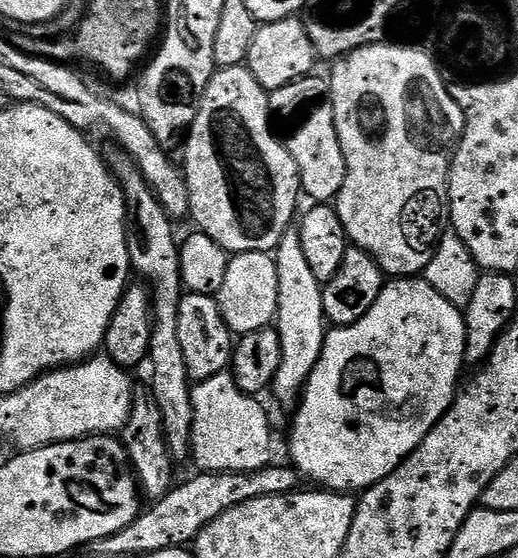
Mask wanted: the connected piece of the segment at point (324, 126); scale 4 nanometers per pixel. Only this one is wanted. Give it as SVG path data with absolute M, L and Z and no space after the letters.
M324 99L304 117L304 122L286 137L286 144L298 167L300 188L305 198L313 197L316 203L332 203L346 183L346 155L342 155L342 143L338 143L338 127L334 123L334 107Z

